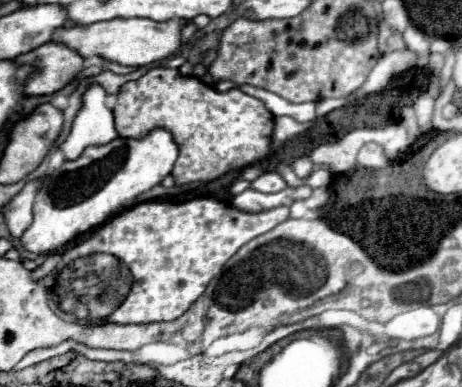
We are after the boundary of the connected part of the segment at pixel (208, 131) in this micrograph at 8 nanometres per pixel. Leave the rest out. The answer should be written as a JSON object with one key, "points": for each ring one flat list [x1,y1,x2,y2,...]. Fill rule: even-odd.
{"points":[[152,68,142,78,126,82,126,86,122,86,118,94,114,120,116,130,122,138,142,138,154,128,164,128,174,134,174,142,178,144,180,154,174,162,170,176,174,178,176,186,184,186,190,182,212,182,226,172,240,170,248,164,262,160,270,150,270,138,274,128,274,114,264,106,262,100,244,94,240,88,218,92,196,76,180,76,174,68]]}

